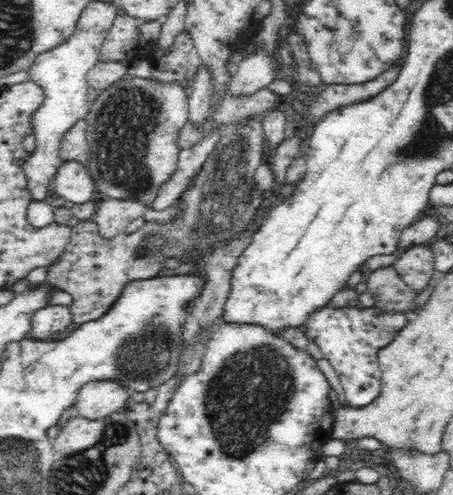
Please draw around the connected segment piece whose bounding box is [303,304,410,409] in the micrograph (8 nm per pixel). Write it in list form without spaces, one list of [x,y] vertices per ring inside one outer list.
[[[352,304],[345,308],[325,307],[314,311],[303,329],[308,340],[314,342],[322,356],[332,364],[344,389],[347,405],[360,409],[370,406],[380,394],[378,350],[391,344],[409,319],[406,313],[379,313],[374,307],[360,308]]]

